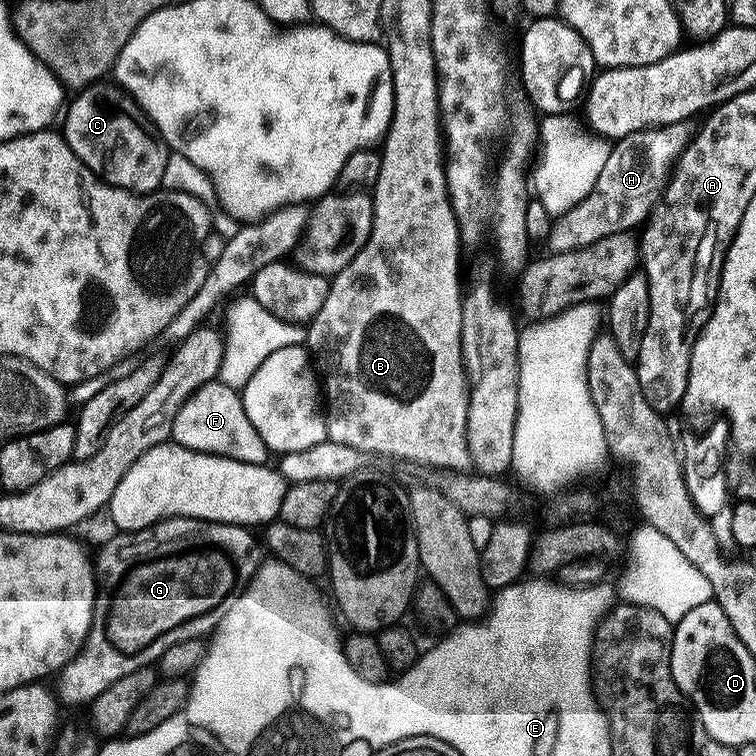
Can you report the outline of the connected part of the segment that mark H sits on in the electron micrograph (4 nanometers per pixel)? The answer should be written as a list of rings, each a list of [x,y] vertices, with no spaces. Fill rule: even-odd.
[[[683,123],[666,124],[662,128],[643,128],[615,141],[609,147],[606,166],[602,166],[602,174],[598,174],[598,182],[594,182],[590,194],[586,194],[582,202],[578,202],[570,210],[566,210],[561,216],[553,219],[552,229],[546,241],[546,247],[549,248],[547,251],[552,254],[574,252],[579,248],[588,248],[594,242],[598,242],[598,238],[639,229],[649,219],[652,209],[656,207],[658,197],[667,183],[676,159],[680,157],[680,153],[689,142],[690,128],[688,132],[688,127],[687,123]]]

